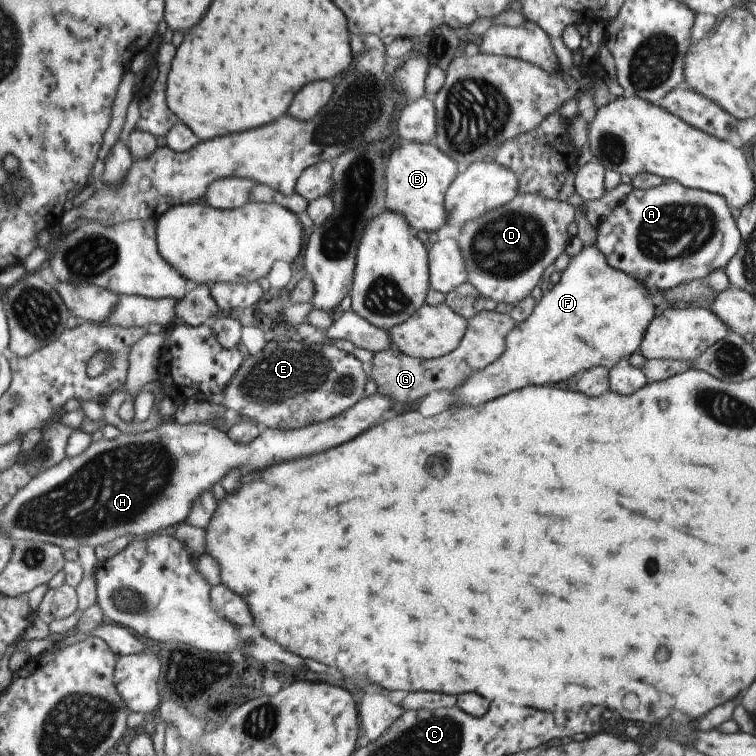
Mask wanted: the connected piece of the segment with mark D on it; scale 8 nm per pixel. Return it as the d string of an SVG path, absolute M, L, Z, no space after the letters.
M516 194L504 205L464 224L456 243L465 263L466 282L485 300L517 304L541 280L543 270L564 253L573 210L567 201Z

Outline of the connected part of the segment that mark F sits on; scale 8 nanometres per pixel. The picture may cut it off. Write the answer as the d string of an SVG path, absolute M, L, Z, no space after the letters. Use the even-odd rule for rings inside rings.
M596 242L583 247L571 257L559 281L542 295L531 314L507 334L503 354L495 362L469 375L462 385L458 385L455 389L455 392L459 392L457 404L471 404L471 406L485 404L487 400L493 400L501 394L507 394L511 390L529 384L539 386L539 384L563 382L569 376L580 374L591 367L603 367L609 370L639 349L645 329L657 314L656 306L651 302L650 296L651 294L638 283L637 279L611 268L602 253L597 250Z

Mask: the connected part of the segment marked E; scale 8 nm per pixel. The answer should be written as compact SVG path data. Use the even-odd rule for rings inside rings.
M269 341L255 354L244 352L240 367L223 387L220 405L259 427L298 429L333 418L353 406L364 396L366 382L361 362L333 343Z

